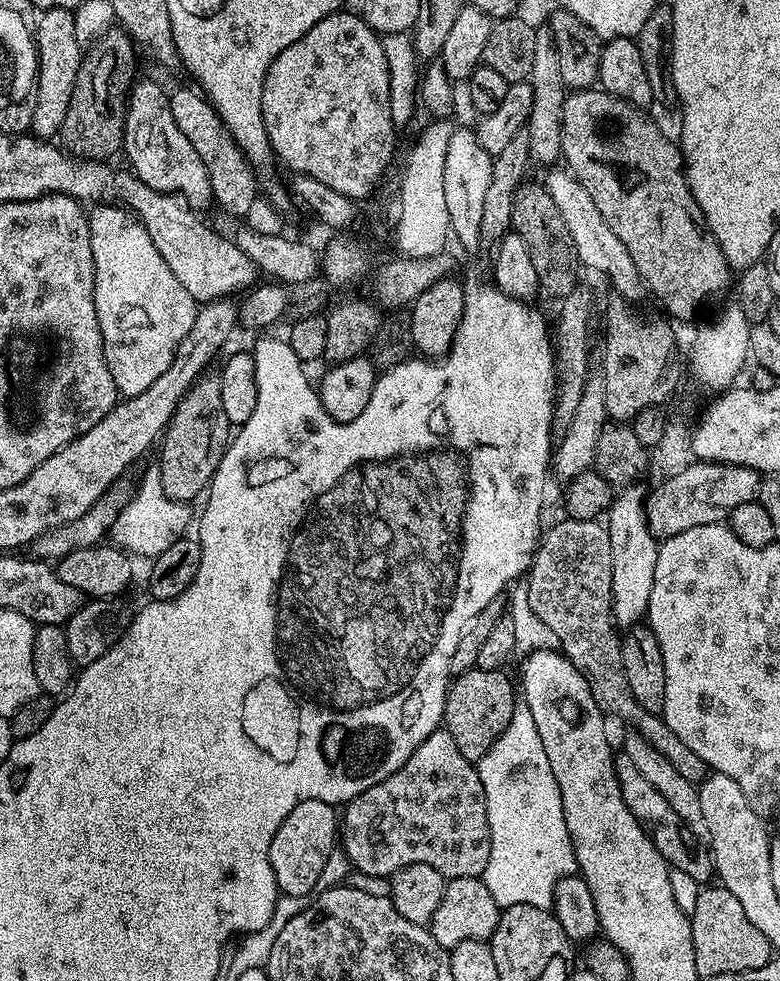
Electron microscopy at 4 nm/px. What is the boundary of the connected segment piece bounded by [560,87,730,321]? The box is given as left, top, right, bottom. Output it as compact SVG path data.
M595 87L565 95L560 115L560 155L567 171L590 194L594 206L598 206L598 214L602 214L616 240L634 258L645 289L656 295L657 302L673 321L688 320L707 300L722 295L727 288L729 291L730 269L698 202L694 202L688 177L684 175L684 153L664 137L663 130L654 121L647 120L640 112L643 111L637 105L627 104Z

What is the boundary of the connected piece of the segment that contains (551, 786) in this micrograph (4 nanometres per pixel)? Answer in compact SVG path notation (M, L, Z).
M517 706L506 730L490 746L490 750L478 762L482 778L482 790L486 794L486 814L490 826L490 862L486 862L483 882L486 890L494 894L494 902L500 909L510 906L538 906L551 909L554 886L563 878L577 871L576 855L572 839L566 830L566 818L562 810L562 794L558 782L554 782L554 770L546 759L542 738L538 738L538 726L530 718L530 710Z

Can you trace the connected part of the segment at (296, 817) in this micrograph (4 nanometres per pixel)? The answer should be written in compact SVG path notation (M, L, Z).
M303 800L286 814L286 822L278 826L278 834L274 834L274 842L270 842L268 861L274 872L276 887L285 896L309 896L316 892L316 883L322 874L322 866L326 866L326 858L330 858L333 848L338 844L338 812L335 807L321 800Z

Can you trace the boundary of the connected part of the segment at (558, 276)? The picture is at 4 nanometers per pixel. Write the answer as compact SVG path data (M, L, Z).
M525 182L514 194L512 202L512 226L511 231L526 242L526 251L530 253L530 259L534 261L534 270L538 273L538 282L541 289L555 298L569 296L578 286L576 280L576 268L578 261L576 251L572 245L570 234L562 222L562 214L558 206L554 206L554 198L544 189L543 183Z

